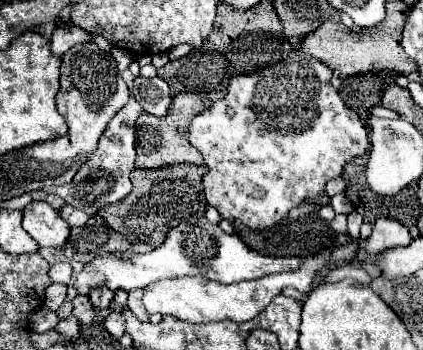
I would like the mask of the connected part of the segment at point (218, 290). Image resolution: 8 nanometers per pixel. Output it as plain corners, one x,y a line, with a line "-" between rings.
324,249
320,255
310,257
302,263
298,271
288,271
288,273
276,273
276,275
266,275
254,281
238,281
238,283
218,283
210,281
202,275
184,275
184,277
170,277
170,279
160,279
142,289
142,303
148,313
162,313
162,315
174,315
178,319
184,319
188,323
214,323
222,319
234,319
238,323
254,319
274,295
278,295
284,287
292,287
303,293
312,291
312,275
316,275
320,269
324,269
328,263
328,249

